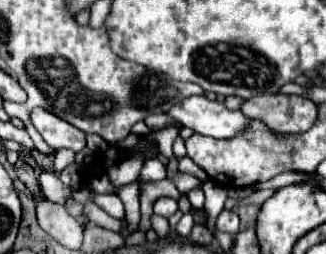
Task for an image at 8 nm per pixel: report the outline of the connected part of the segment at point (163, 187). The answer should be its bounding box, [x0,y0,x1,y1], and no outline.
[139,179,181,233]

